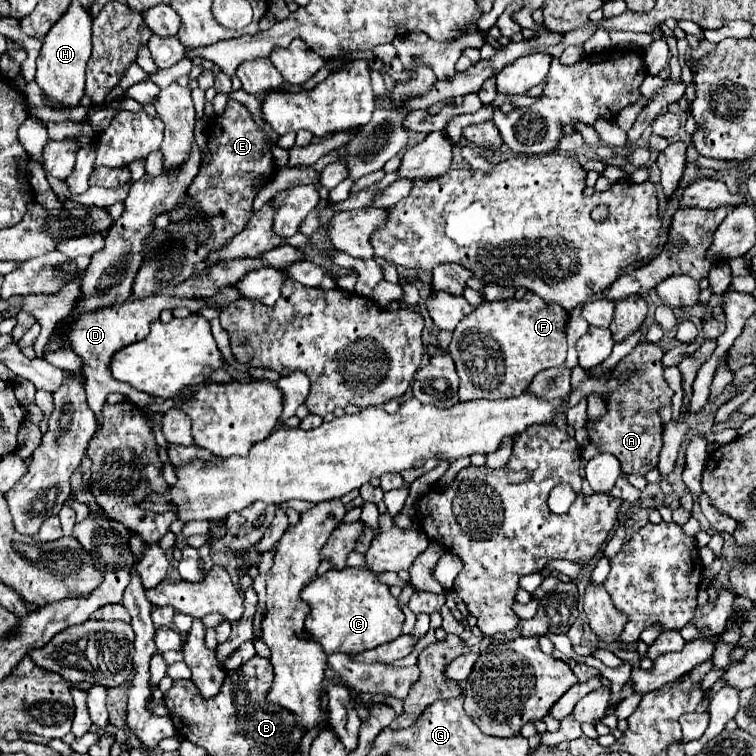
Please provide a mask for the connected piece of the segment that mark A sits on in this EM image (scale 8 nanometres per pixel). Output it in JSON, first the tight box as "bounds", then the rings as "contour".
{"bounds":[588,342,672,476],"contour":[[[638,342],[634,350],[624,356],[618,366],[614,368],[614,374],[630,372],[630,378],[618,388],[608,394],[606,402],[606,414],[596,420],[596,424],[588,424],[588,434],[592,444],[600,452],[610,452],[620,460],[624,474],[640,474],[644,476],[652,468],[658,466],[658,454],[662,450],[662,434],[664,434],[664,422],[660,418],[660,408],[672,404],[672,388],[666,384],[662,376],[662,348],[652,342]]]}

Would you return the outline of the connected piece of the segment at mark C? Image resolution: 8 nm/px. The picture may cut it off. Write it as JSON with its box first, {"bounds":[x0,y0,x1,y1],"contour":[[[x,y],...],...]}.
{"bounds":[300,566,404,654],"contour":[[[348,566],[344,570],[328,570],[300,592],[300,600],[310,608],[304,632],[308,632],[326,654],[358,654],[392,642],[402,634],[404,614],[398,608],[398,600],[368,568]]]}

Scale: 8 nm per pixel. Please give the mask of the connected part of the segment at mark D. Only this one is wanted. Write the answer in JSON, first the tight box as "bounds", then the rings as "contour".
{"bounds":[58,286,240,416],"contour":[[[234,286],[222,288],[212,300],[200,300],[200,302],[192,302],[192,300],[170,300],[168,296],[150,296],[144,300],[134,300],[134,302],[124,302],[124,304],[116,304],[112,308],[100,308],[94,312],[80,312],[72,318],[68,318],[66,322],[58,324],[60,330],[60,338],[64,340],[66,348],[70,348],[72,352],[76,352],[84,366],[82,366],[82,374],[84,374],[84,388],[86,388],[86,396],[88,396],[88,406],[94,410],[96,416],[100,416],[108,394],[112,392],[120,392],[126,394],[130,398],[132,404],[144,408],[146,404],[158,404],[162,406],[166,400],[164,398],[154,398],[146,392],[136,392],[134,388],[128,388],[128,384],[120,384],[118,380],[114,380],[112,376],[108,376],[108,360],[112,360],[112,354],[116,354],[120,348],[144,340],[144,336],[150,332],[150,324],[152,320],[158,320],[162,310],[174,310],[178,306],[186,306],[192,312],[198,312],[202,306],[206,304],[220,304],[220,306],[228,306],[230,302],[236,302],[240,298],[240,292],[236,292]]]}

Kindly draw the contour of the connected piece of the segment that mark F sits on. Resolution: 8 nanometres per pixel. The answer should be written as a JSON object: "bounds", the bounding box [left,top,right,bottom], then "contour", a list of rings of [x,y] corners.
{"bounds":[448,292,570,402],"contour":[[[528,292],[522,300],[486,302],[464,316],[454,330],[448,346],[460,376],[460,402],[468,400],[506,400],[520,396],[532,382],[534,374],[544,368],[566,362],[566,326],[570,314],[558,304],[548,304]]]}

